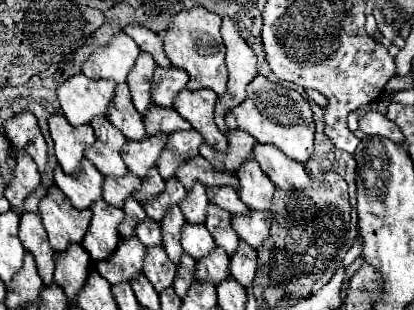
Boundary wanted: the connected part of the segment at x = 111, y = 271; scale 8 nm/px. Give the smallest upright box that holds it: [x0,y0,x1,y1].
[96,239,146,285]

